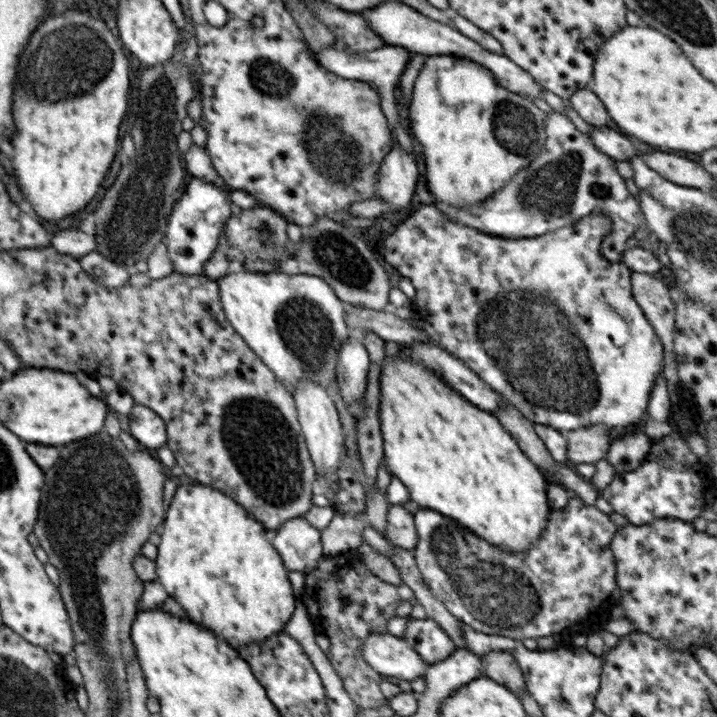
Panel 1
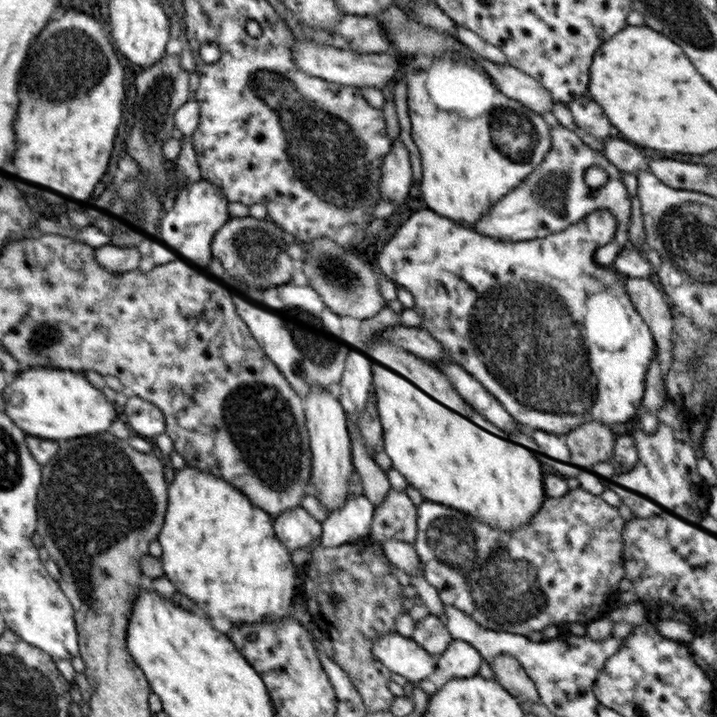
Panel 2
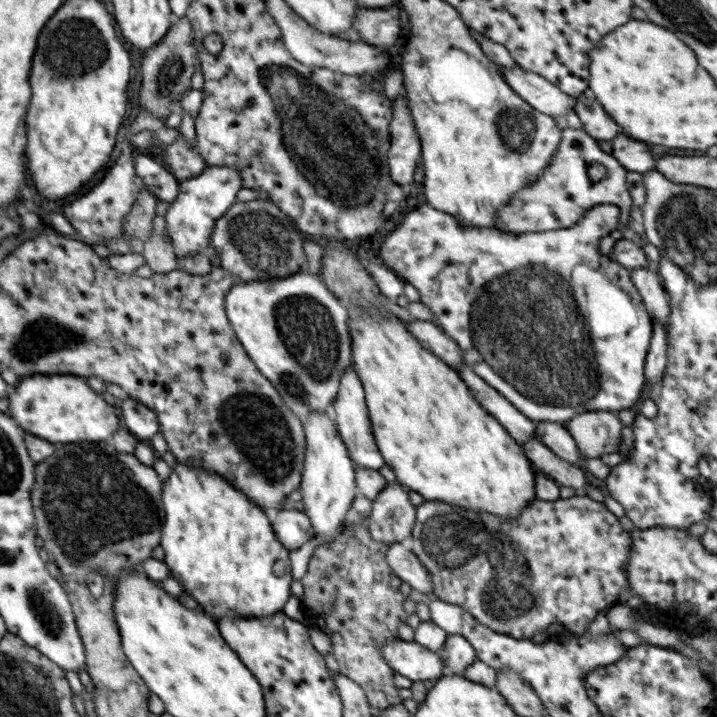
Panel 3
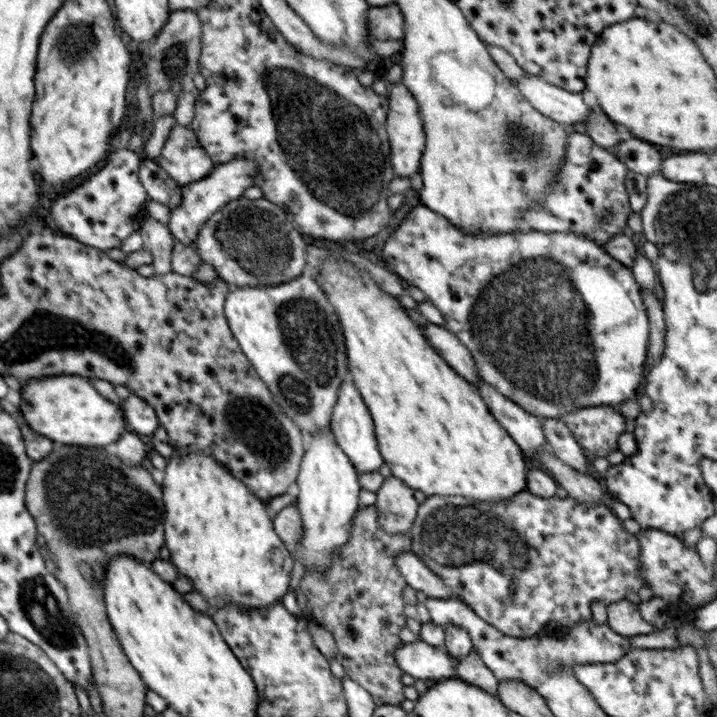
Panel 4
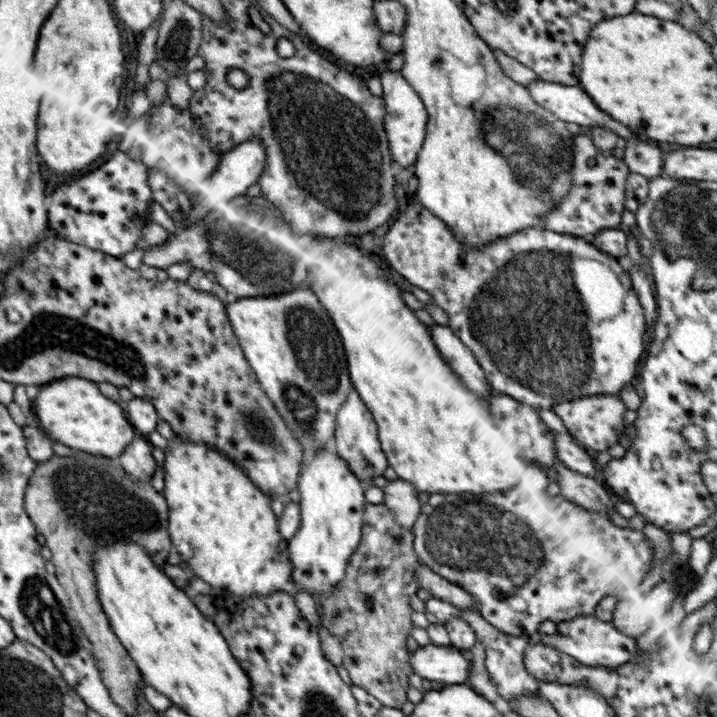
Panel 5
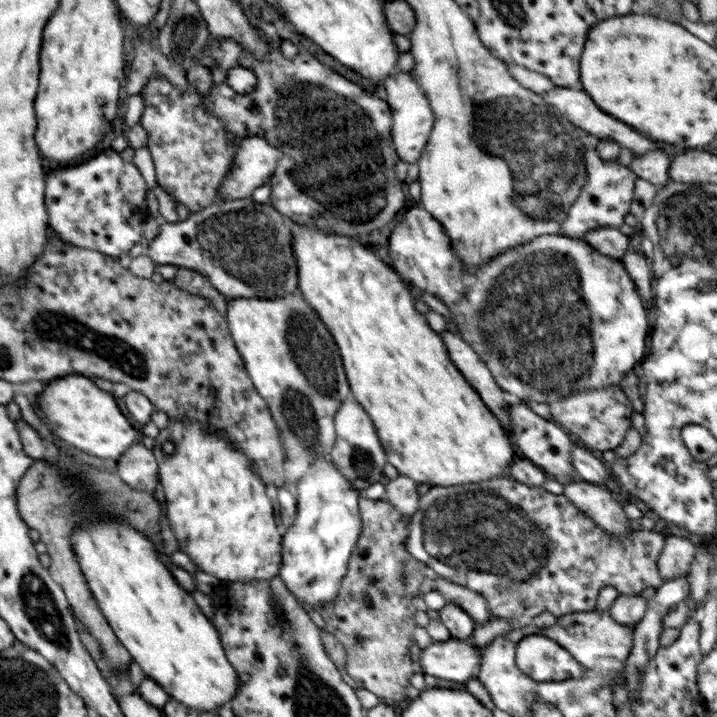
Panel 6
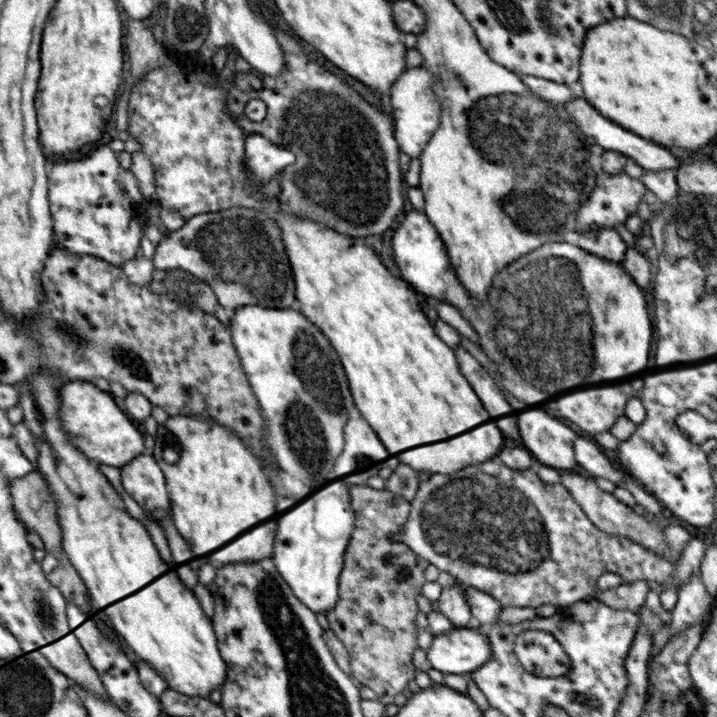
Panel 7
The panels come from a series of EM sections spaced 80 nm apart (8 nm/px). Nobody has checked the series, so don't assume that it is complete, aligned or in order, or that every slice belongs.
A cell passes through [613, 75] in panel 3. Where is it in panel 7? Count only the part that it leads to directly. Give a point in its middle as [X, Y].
[652, 82]

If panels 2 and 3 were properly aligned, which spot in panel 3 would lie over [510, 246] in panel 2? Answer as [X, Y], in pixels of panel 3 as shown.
[512, 241]

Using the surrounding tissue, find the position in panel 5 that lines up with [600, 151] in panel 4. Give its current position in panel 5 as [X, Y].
[597, 148]

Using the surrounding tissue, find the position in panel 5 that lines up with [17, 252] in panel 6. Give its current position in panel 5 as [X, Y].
[20, 255]

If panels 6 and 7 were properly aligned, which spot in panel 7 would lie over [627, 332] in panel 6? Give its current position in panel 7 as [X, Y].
[632, 344]

